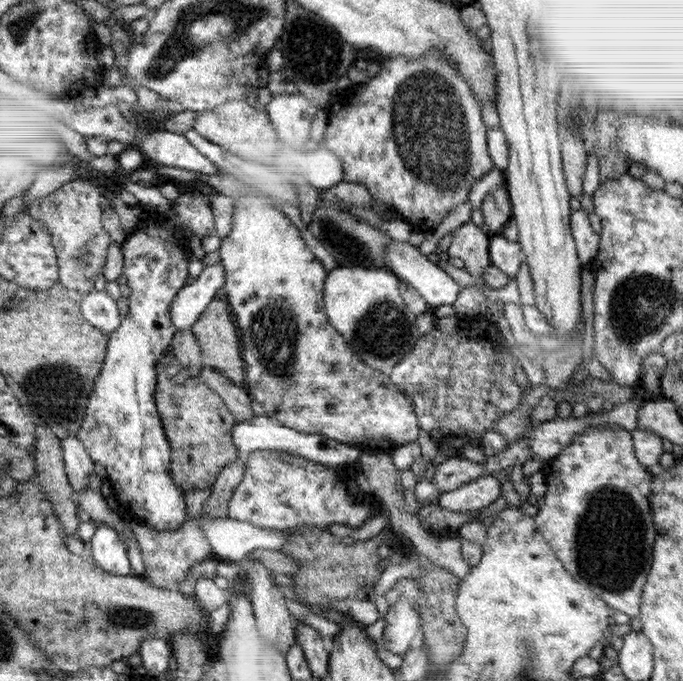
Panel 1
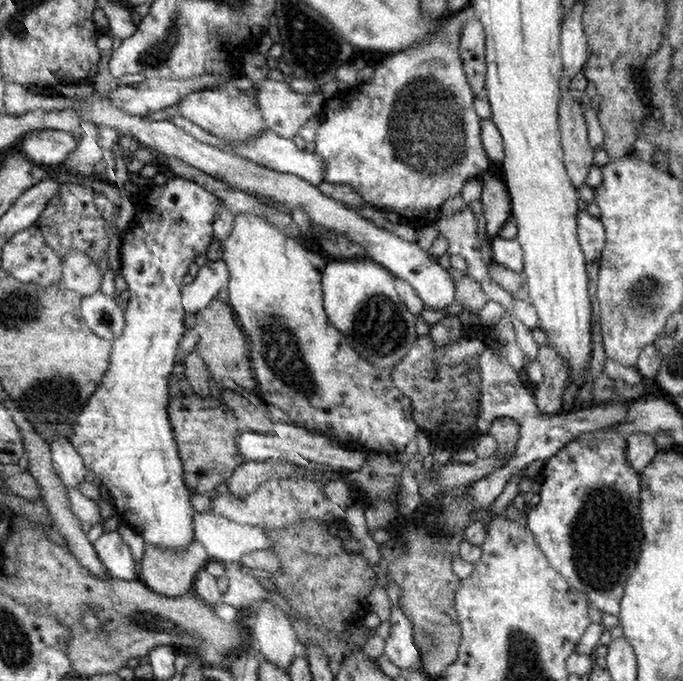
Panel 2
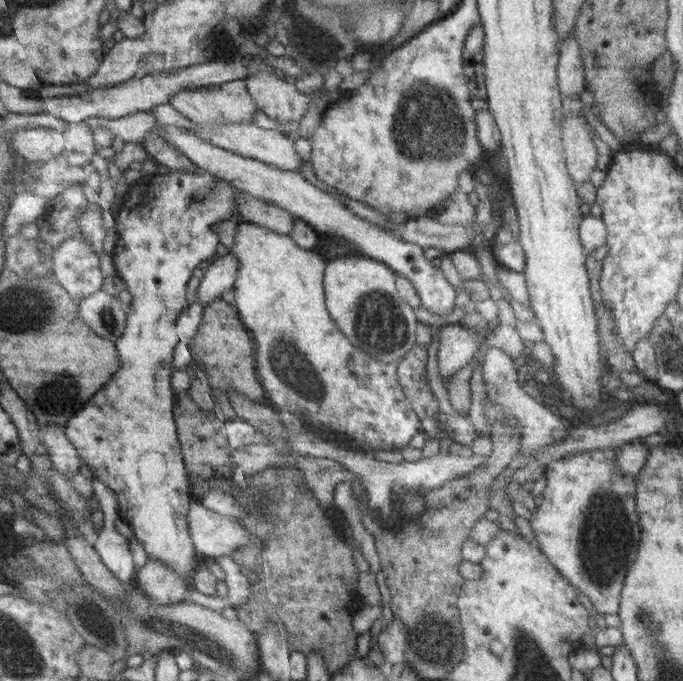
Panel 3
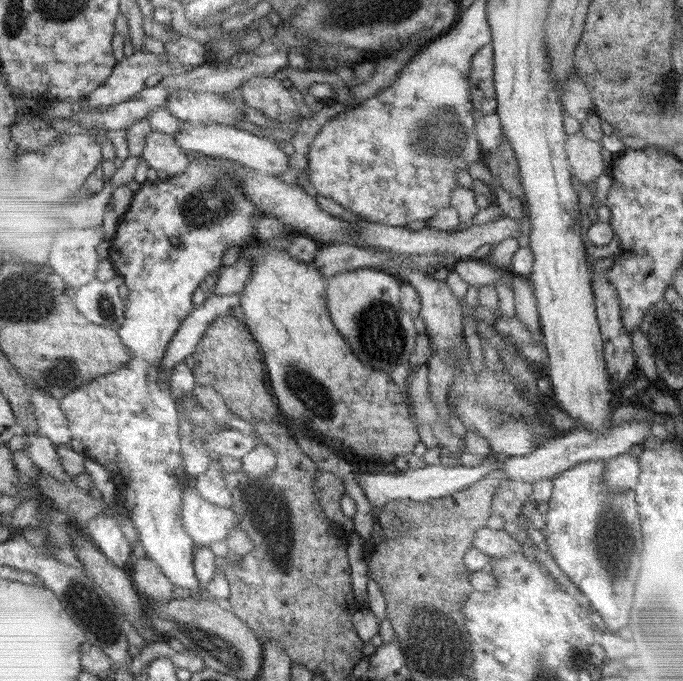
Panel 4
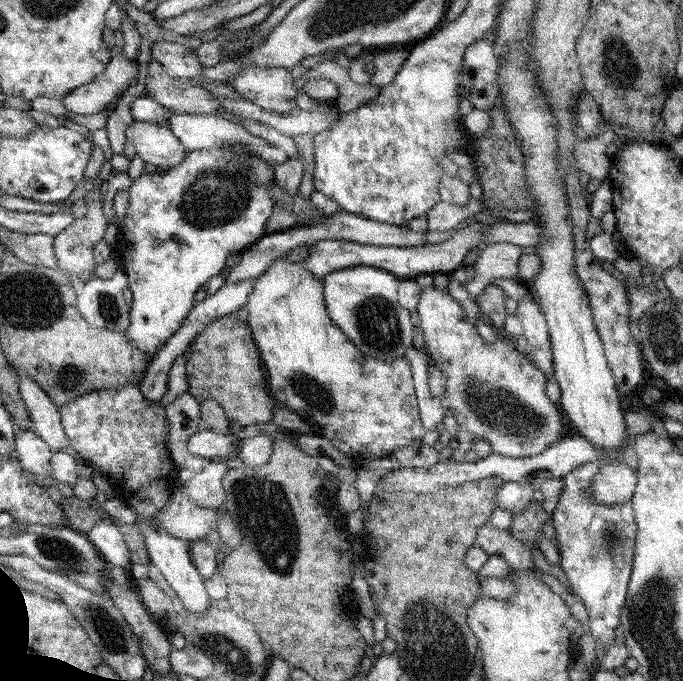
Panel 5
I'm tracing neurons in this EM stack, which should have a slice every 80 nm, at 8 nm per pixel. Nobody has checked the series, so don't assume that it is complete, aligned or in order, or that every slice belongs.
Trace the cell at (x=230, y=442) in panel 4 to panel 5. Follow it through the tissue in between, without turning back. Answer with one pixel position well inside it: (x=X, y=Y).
(x=205, y=443)

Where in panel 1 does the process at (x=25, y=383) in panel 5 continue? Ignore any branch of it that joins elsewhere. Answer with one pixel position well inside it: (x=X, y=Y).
(x=79, y=465)

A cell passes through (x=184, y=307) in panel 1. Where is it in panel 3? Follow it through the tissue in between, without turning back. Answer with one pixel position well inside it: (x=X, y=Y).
(x=220, y=275)

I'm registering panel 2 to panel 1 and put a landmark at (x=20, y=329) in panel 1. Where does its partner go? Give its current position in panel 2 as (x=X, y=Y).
(x=19, y=339)

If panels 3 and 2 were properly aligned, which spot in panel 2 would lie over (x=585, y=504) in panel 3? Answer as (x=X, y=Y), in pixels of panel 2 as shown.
(x=584, y=505)

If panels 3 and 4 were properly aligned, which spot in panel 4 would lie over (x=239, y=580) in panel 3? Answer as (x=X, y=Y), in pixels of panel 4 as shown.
(x=237, y=574)

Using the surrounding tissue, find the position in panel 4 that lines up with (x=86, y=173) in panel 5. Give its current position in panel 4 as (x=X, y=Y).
(x=91, y=177)

